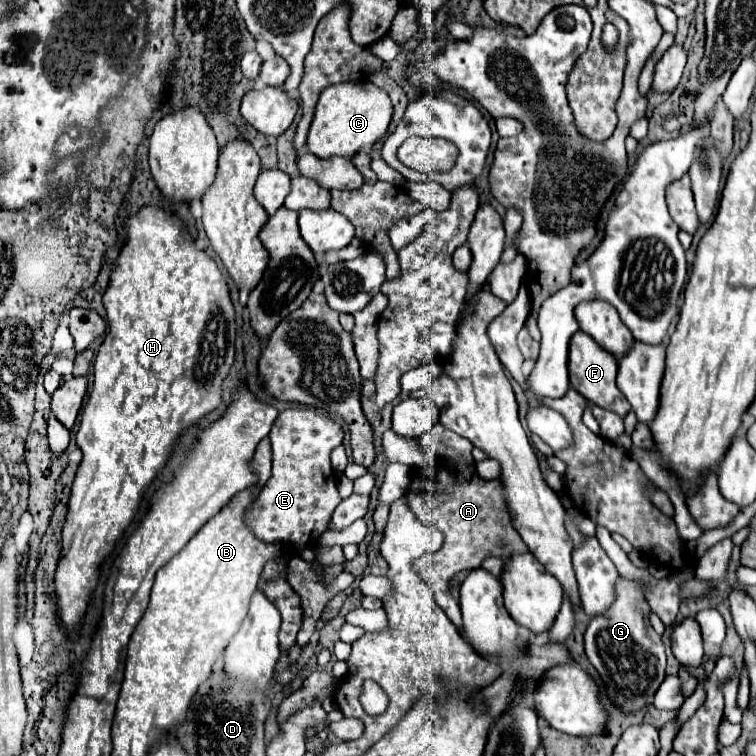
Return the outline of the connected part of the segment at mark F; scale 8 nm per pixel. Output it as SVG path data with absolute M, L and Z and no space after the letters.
M577 331L573 335L571 347L569 347L569 379L571 379L571 385L585 399L589 399L593 405L625 417L631 411L631 405L627 403L627 399L623 399L623 393L617 389L615 375L617 375L617 359L611 353L607 353L605 349L601 349L591 337L587 337L587 333Z

